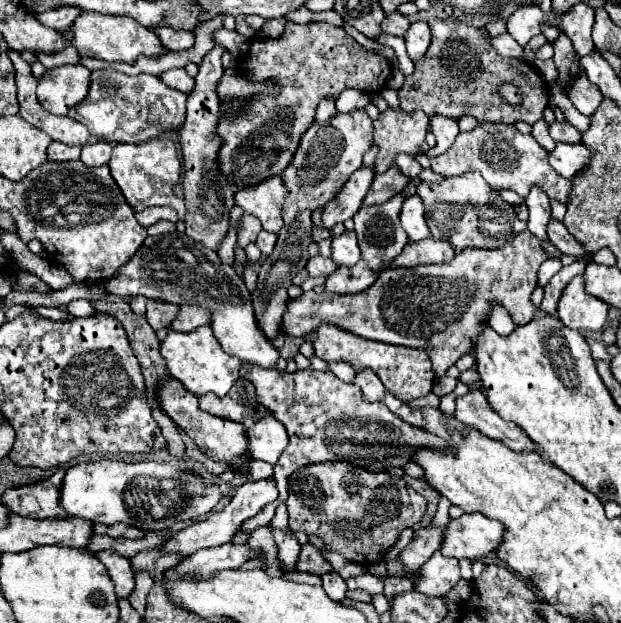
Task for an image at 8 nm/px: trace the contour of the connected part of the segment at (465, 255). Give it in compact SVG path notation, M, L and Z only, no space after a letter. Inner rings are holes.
M526 230L496 250L466 248L466 250L460 250L450 262L444 262L444 264L382 270L376 284L372 284L372 288L364 292L318 294L310 290L310 292L304 292L300 298L288 302L288 316L284 316L284 334L306 336L318 330L322 324L336 324L338 328L344 328L368 340L426 350L432 360L432 370L436 372L436 376L444 376L450 366L454 366L464 354L470 354L474 350L476 338L482 332L482 328L488 324L490 310L494 304L504 306L516 326L524 326L536 316L538 310L534 308L530 296L534 288L538 286L538 278L536 278L538 268L546 258L548 256L544 256L544 250L540 248L540 240L536 240L536 236L532 236L532 232Z

